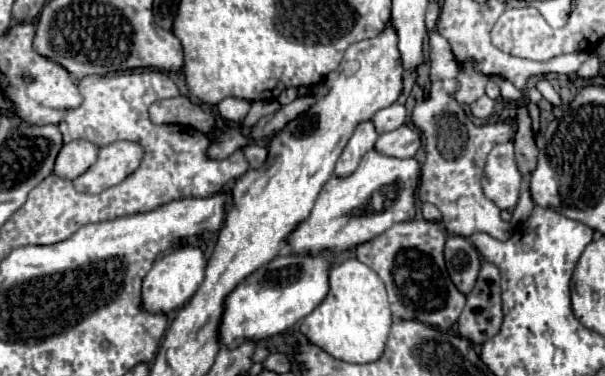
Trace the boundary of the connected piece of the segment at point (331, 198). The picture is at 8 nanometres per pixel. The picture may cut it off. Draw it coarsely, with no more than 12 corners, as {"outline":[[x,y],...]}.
{"outline":[[417,158],[329,178],[293,254],[341,254],[415,218]]}

